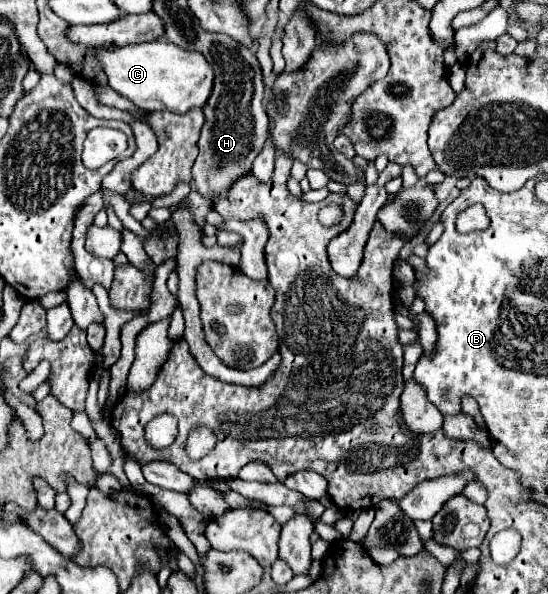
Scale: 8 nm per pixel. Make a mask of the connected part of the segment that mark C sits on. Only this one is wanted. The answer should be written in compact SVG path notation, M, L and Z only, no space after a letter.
M167 40L97 50L95 58L107 76L109 88L125 96L145 112L169 110L185 114L191 106L201 108L211 94L213 74L209 62L201 54L183 50Z

